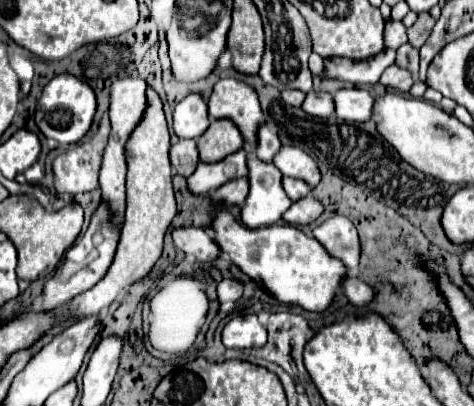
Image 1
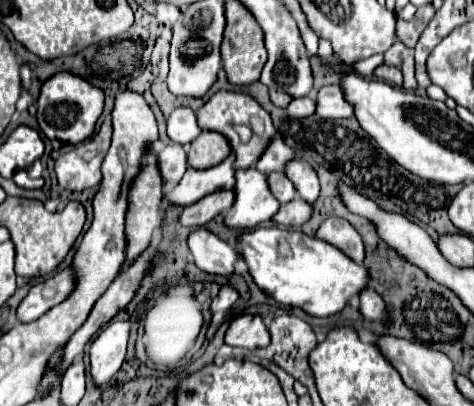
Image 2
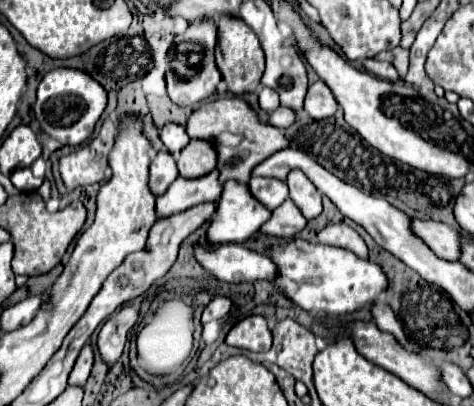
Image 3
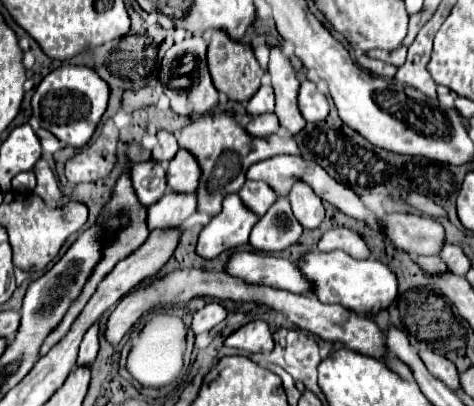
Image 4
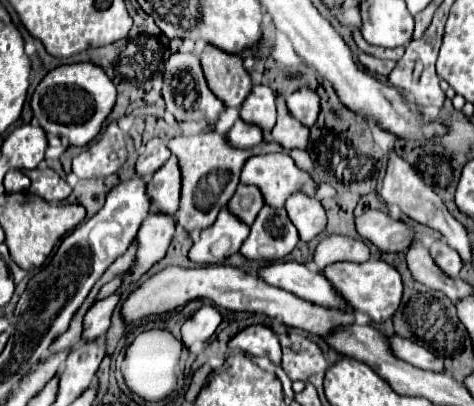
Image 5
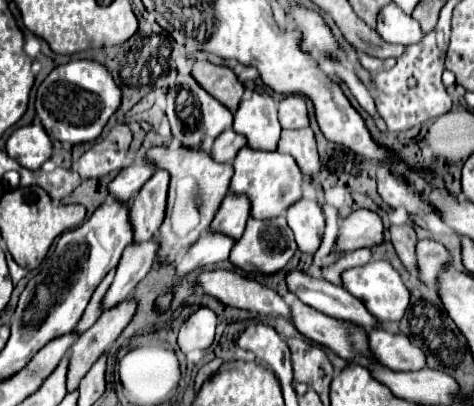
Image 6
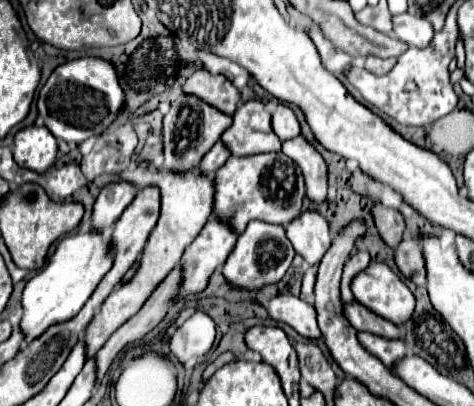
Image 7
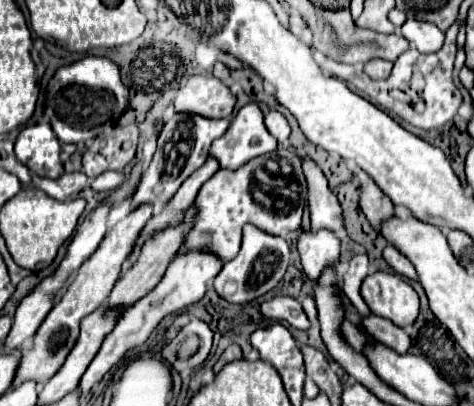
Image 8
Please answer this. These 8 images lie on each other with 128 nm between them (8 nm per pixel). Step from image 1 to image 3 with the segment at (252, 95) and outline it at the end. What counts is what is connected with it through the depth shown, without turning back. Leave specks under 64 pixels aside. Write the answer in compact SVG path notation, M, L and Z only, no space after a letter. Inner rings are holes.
M222 98L222 100L214 100L214 102L204 104L188 118L186 132L194 140L206 140L206 142L214 144L216 156L218 156L216 170L218 170L218 180L222 184L230 178L234 178L240 184L246 184L250 180L250 172L254 166L258 166L262 160L272 156L274 152L280 152L290 146L284 136L284 130L272 128L270 124L264 124L262 120L258 120L256 112L242 98ZM222 132L240 134L242 142L238 146L226 146L220 142Z

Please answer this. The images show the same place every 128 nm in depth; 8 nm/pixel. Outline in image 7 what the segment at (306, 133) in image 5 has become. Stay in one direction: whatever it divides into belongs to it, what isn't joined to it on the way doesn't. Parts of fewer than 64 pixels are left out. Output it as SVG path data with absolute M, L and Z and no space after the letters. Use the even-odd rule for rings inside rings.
M292 138L282 144L282 152L290 156L304 174L306 180L306 196L314 204L326 204L328 202L328 172L324 158L302 138Z

